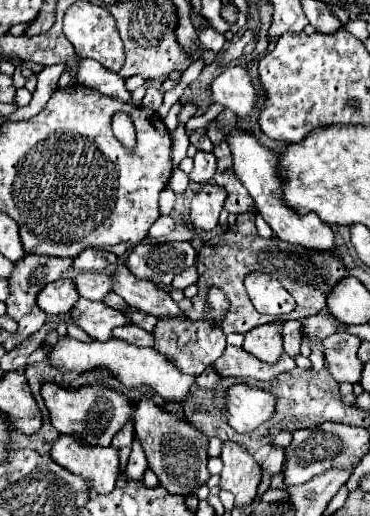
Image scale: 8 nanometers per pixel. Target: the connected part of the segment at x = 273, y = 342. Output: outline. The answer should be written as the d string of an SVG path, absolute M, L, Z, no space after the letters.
M282 322L262 324L262 326L244 334L242 348L246 352L254 354L256 358L260 358L262 362L274 364L278 360L278 356L284 352L280 332L282 332Z

